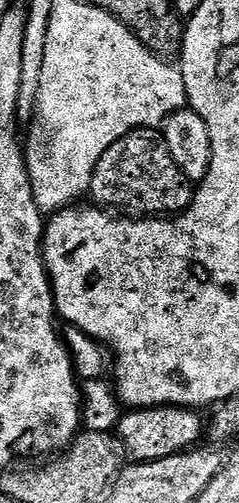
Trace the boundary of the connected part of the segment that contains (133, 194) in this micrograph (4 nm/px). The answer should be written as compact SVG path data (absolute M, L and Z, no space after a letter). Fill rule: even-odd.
M140 127L126 133L94 165L91 198L105 209L115 209L132 217L175 217L192 203L193 184L174 165L164 136L151 127ZM120 210L120 211L119 211Z

